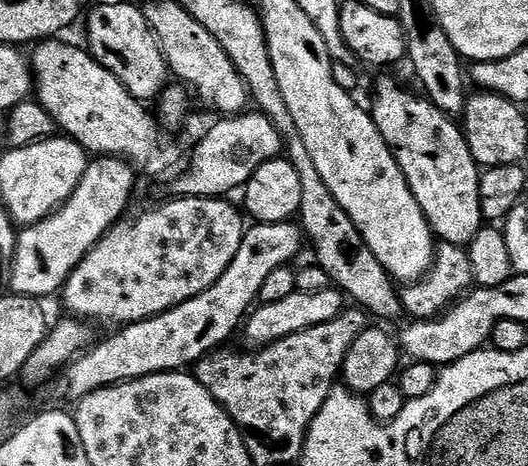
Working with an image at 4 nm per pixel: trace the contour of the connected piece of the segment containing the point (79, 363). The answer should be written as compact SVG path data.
M295 222L256 223L249 226L244 232L238 253L234 253L234 261L230 261L226 273L222 273L222 277L218 277L210 289L198 297L190 297L166 313L121 326L117 335L101 343L100 340L93 342L87 351L81 351L59 372L55 380L57 393L69 395L72 401L79 401L115 383L191 368L210 352L223 348L227 344L224 342L235 331L237 334L241 330L242 320L259 300L262 285L270 277L271 271L291 264L291 259L300 251L300 243L302 231Z

